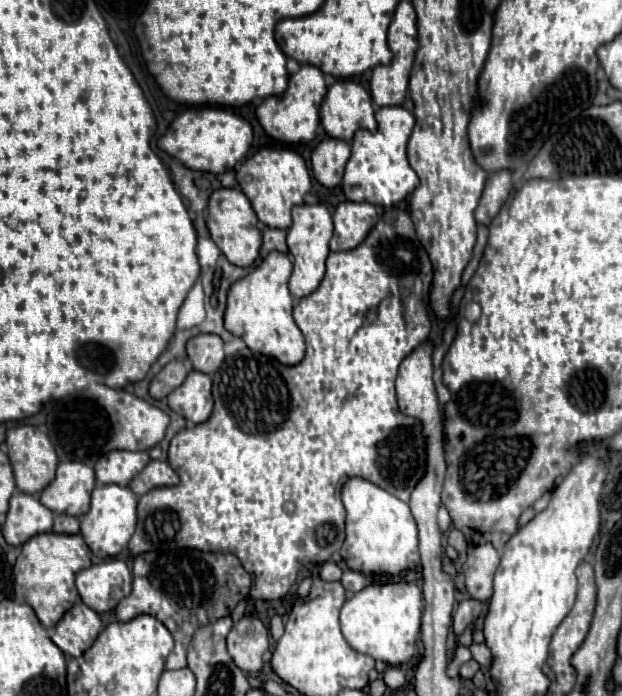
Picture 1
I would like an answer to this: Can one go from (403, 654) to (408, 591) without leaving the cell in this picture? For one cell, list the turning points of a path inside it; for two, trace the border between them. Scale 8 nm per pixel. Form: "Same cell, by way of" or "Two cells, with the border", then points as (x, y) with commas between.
Same cell, by way of (389, 631)

